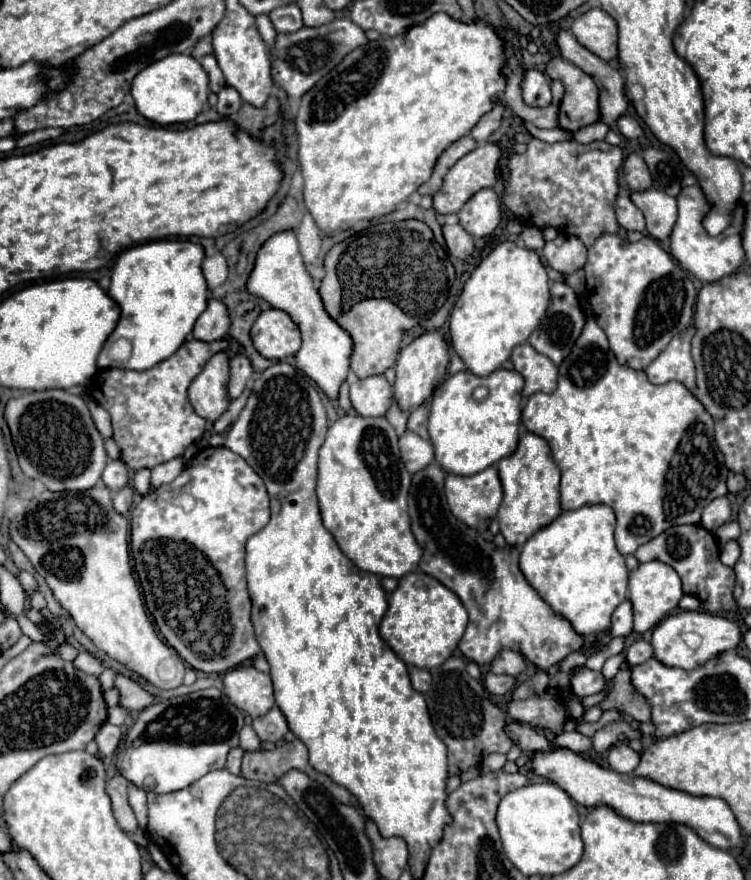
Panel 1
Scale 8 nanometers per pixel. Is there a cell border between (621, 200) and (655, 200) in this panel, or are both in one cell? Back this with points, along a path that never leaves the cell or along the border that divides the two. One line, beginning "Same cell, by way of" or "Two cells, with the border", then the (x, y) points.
Two cells, with the border (628, 193), (632, 203), (644, 214), (645, 233)

